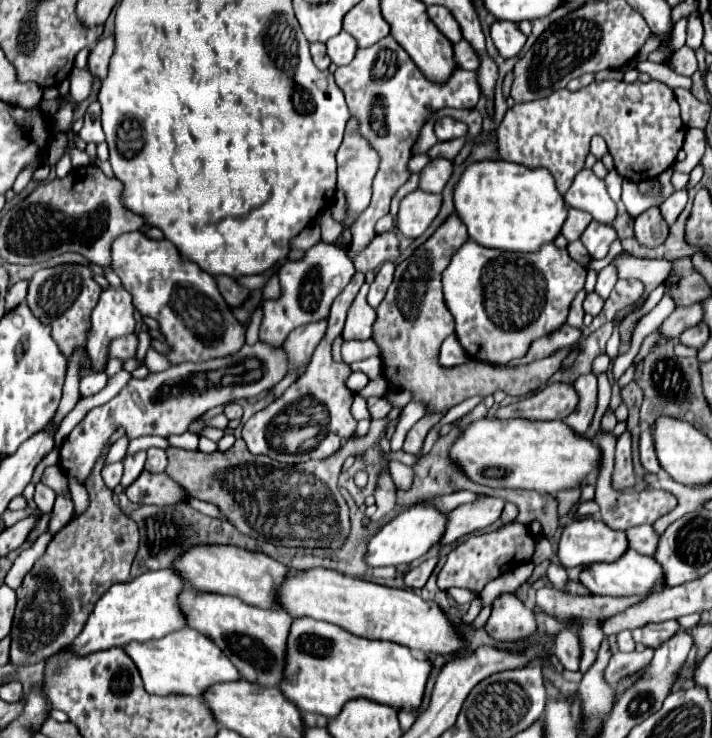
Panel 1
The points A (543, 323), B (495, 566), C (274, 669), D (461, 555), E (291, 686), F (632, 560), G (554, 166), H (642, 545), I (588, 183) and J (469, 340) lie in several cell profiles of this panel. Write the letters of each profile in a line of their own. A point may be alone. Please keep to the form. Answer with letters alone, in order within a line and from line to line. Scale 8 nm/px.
A J
B D
C
E
F
G
H
I

